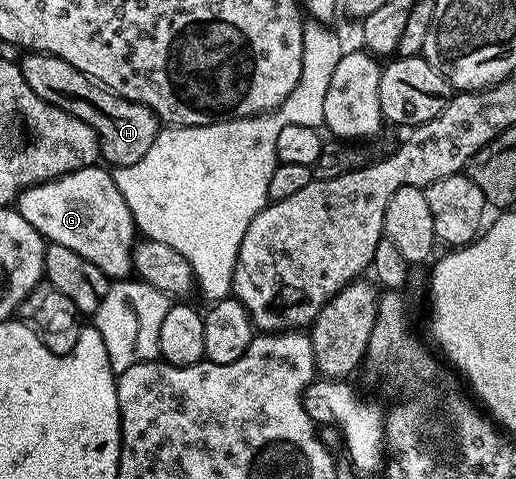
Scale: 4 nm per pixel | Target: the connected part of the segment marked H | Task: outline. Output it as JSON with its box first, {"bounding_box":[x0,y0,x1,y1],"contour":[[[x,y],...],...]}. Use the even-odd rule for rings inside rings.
{"bounding_box":[20,52,160,167],"contour":[[[26,52],[21,55],[20,69],[28,88],[48,104],[84,120],[98,137],[98,152],[103,163],[111,167],[136,164],[152,148],[160,129],[160,120],[144,104],[136,104],[95,82],[87,74],[80,73],[72,64],[51,54]]]}

